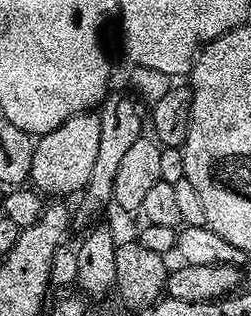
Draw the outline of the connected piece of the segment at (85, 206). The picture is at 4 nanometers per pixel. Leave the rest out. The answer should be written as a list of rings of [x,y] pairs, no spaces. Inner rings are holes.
[[[111,92],[100,106],[98,118],[100,119],[100,148],[96,150],[96,164],[92,166],[92,176],[88,178],[85,189],[80,194],[78,209],[76,205],[76,221],[82,225],[89,226],[95,220],[94,216],[114,199],[114,188],[116,187],[116,175],[120,163],[131,149],[136,139],[144,135],[144,111],[142,115],[143,102],[133,92],[114,93]],[[90,221],[90,222],[89,222]]]

